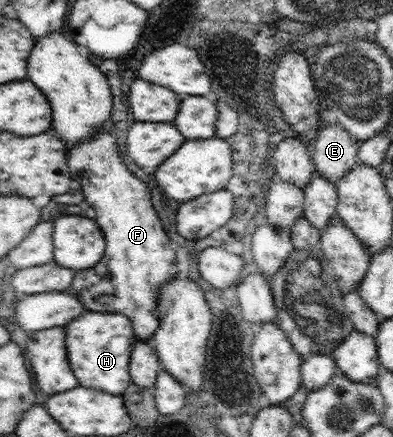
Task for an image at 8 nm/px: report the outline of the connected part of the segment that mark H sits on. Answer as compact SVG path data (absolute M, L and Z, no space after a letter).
M87 310L73 319L67 325L67 357L75 377L79 379L79 385L97 387L107 393L121 395L132 382L129 361L136 338L131 320L120 313Z

